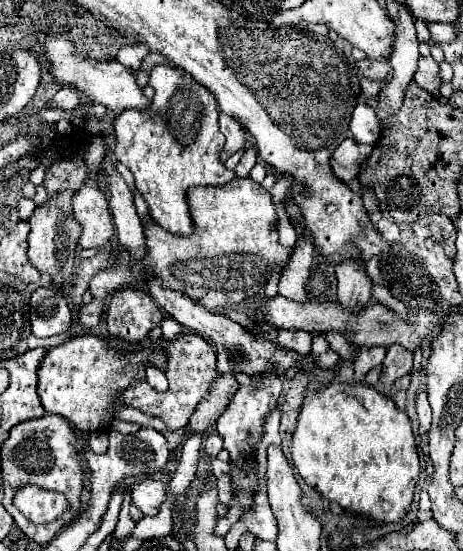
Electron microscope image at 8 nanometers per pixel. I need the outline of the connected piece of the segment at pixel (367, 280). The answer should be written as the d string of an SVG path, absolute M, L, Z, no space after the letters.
M343 258L335 264L337 276L337 300L351 310L359 310L371 302L373 280L365 270L365 262L361 258Z

